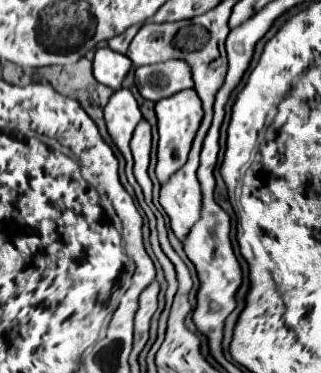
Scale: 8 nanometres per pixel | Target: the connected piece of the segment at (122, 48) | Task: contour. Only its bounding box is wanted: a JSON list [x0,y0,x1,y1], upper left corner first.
[109,25,139,53]

